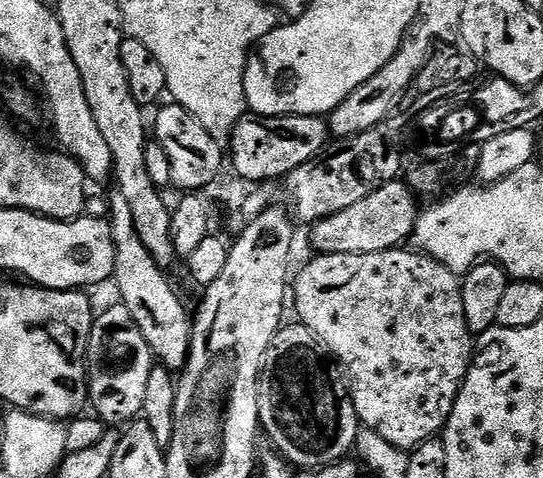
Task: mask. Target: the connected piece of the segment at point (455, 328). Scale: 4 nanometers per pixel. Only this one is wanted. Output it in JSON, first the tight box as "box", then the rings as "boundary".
{"box":[290,248,474,452],"boundary":[[[411,248],[369,254],[316,254],[313,259],[313,262],[308,262],[301,268],[300,275],[296,278],[296,287],[293,290],[291,287],[290,290],[291,297],[292,294],[296,297],[296,314],[300,317],[297,319],[308,327],[308,331],[317,338],[320,345],[346,371],[352,403],[360,418],[360,425],[378,432],[378,436],[383,436],[389,444],[394,444],[394,448],[409,452],[437,437],[448,423],[448,417],[454,408],[464,377],[468,374],[468,365],[472,362],[474,353],[474,335],[468,329],[466,312],[462,308],[461,279],[454,272],[450,272],[450,268],[438,264],[438,260],[434,260],[430,255],[421,254]]]}

